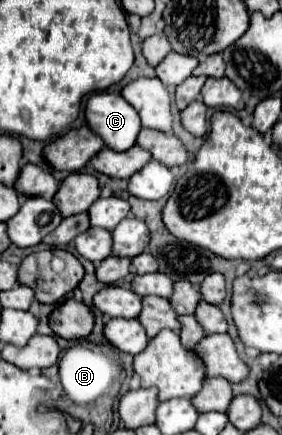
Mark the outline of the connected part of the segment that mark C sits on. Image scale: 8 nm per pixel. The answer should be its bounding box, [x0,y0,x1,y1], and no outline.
[85,93,141,151]

